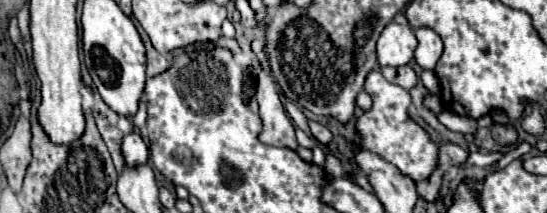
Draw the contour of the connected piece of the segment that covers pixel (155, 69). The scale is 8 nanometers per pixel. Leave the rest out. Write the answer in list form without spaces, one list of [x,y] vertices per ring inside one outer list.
[[[131,16],[131,20],[135,24],[143,44],[146,50],[146,75],[147,76],[157,76],[157,74],[161,74],[161,72],[165,72],[167,68],[169,68],[169,58],[167,56],[163,56],[163,54],[159,54],[155,48],[153,48],[153,44],[151,44],[151,40],[149,40],[149,36],[145,34],[145,30],[141,28],[139,22]]]

